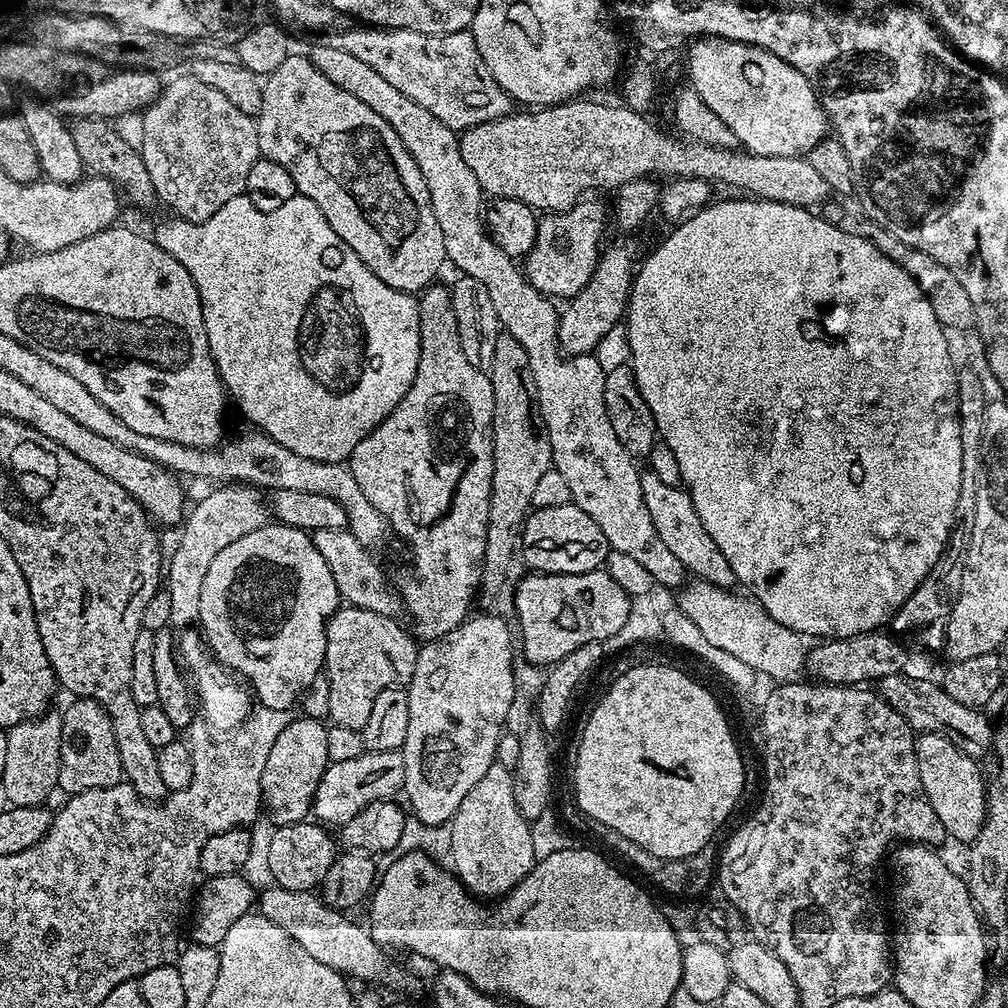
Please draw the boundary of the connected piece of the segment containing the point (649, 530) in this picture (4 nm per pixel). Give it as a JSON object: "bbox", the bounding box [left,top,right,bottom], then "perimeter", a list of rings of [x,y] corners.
{"bbox":[310,47,686,589],"perimeter":[[[313,47],[310,52],[310,59],[314,62],[314,66],[318,66],[318,70],[322,70],[322,74],[326,74],[326,78],[330,78],[330,82],[334,82],[334,86],[342,86],[342,90],[346,90],[346,94],[354,94],[354,98],[360,99],[361,102],[366,102],[366,106],[370,106],[370,110],[374,110],[374,114],[378,114],[378,118],[382,118],[387,124],[392,127],[394,134],[398,134],[398,138],[402,138],[402,146],[406,146],[406,150],[414,158],[414,162],[418,162],[418,170],[422,170],[422,178],[426,178],[426,186],[430,190],[430,202],[434,210],[434,218],[438,218],[438,226],[442,230],[442,242],[446,246],[446,257],[463,275],[473,276],[478,278],[478,282],[482,282],[482,286],[486,286],[486,294],[490,294],[490,302],[494,302],[494,310],[498,310],[498,318],[500,319],[500,327],[507,335],[513,336],[518,342],[522,342],[522,348],[526,350],[526,354],[530,358],[530,370],[534,374],[534,382],[536,383],[536,393],[538,394],[538,406],[542,414],[542,422],[546,422],[546,434],[550,438],[550,450],[552,451],[552,468],[556,469],[558,474],[562,474],[566,483],[570,486],[570,494],[572,495],[571,503],[579,506],[582,510],[586,510],[586,514],[590,514],[590,518],[594,518],[594,522],[598,522],[598,527],[602,529],[602,534],[606,534],[606,542],[609,549],[613,552],[621,552],[627,554],[630,558],[635,558],[637,562],[645,570],[650,570],[650,574],[656,579],[657,585],[662,589],[673,588],[679,589],[685,583],[686,573],[682,562],[678,562],[675,554],[670,554],[670,550],[666,547],[666,542],[662,542],[661,535],[654,528],[654,521],[650,518],[650,510],[646,508],[646,498],[642,494],[642,482],[640,481],[642,472],[641,469],[636,469],[637,461],[626,450],[626,446],[622,446],[622,442],[618,442],[618,434],[614,434],[614,426],[610,426],[610,414],[606,414],[606,394],[604,393],[604,371],[602,366],[598,366],[595,355],[589,354],[586,356],[568,356],[561,352],[559,344],[556,343],[556,322],[558,319],[558,308],[555,308],[553,301],[549,297],[540,293],[532,284],[528,283],[527,276],[524,275],[521,265],[517,263],[513,257],[507,256],[505,252],[498,247],[492,237],[486,231],[486,197],[480,189],[478,178],[474,178],[474,170],[470,170],[470,166],[466,166],[466,158],[462,158],[462,150],[460,149],[460,138],[457,133],[451,128],[445,126],[442,122],[438,122],[438,118],[434,118],[430,114],[430,110],[426,110],[422,106],[418,106],[418,102],[413,102],[411,98],[406,98],[406,94],[402,94],[402,90],[398,90],[391,82],[386,82],[386,78],[382,78],[382,74],[378,74],[371,66],[366,66],[366,62],[360,61],[358,58],[352,57],[350,54],[345,54],[343,50],[334,50],[333,48]]]}

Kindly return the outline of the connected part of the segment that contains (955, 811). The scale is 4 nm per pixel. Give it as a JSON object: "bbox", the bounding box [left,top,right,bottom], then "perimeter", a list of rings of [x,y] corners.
{"bbox":[916,732,987,842],"perimeter":[[[925,732],[916,736],[918,778],[922,778],[924,797],[930,802],[945,833],[956,840],[971,842],[978,838],[987,814],[986,779],[980,773],[977,757],[968,756],[945,736]]]}

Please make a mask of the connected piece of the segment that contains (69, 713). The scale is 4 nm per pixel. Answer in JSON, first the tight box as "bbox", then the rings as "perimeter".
{"bbox":[58,698,124,796],"perimeter":[[[76,698],[73,704],[62,712],[62,746],[60,747],[60,773],[58,785],[68,791],[70,796],[77,796],[79,792],[114,786],[124,780],[122,758],[118,754],[118,742],[114,742],[114,726],[110,726],[110,718],[106,710],[96,700]]]}

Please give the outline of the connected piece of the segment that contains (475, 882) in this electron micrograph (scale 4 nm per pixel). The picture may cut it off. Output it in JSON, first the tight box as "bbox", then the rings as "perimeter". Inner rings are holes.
{"bbox":[450,763,536,898],"perimeter":[[[498,763],[492,764],[490,770],[486,770],[486,774],[482,774],[481,780],[474,785],[474,790],[470,790],[466,798],[462,798],[462,806],[458,806],[458,810],[452,815],[450,859],[452,858],[453,865],[451,864],[451,867],[461,884],[473,897],[503,898],[507,896],[510,889],[518,882],[522,882],[522,878],[526,878],[526,874],[530,874],[530,870],[536,864],[531,838],[531,823],[518,810],[518,802],[514,802],[515,781],[513,769]]]}

